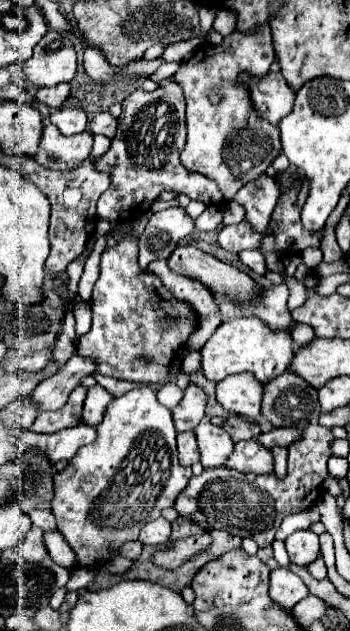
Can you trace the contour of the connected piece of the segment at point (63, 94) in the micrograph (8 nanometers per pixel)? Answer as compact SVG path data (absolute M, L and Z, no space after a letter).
M57 84L51 88L39 88L37 90L37 100L47 104L49 108L59 108L69 96L69 84Z

